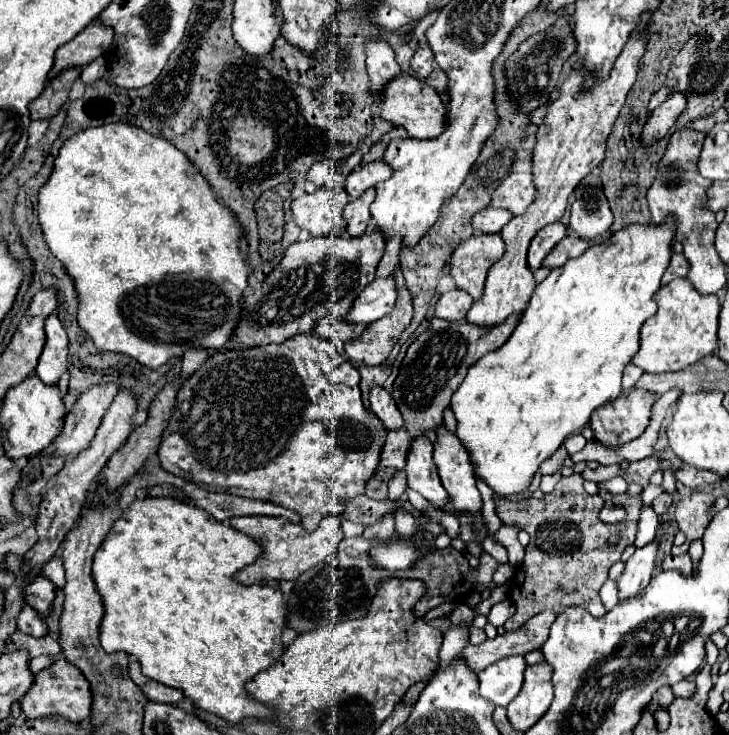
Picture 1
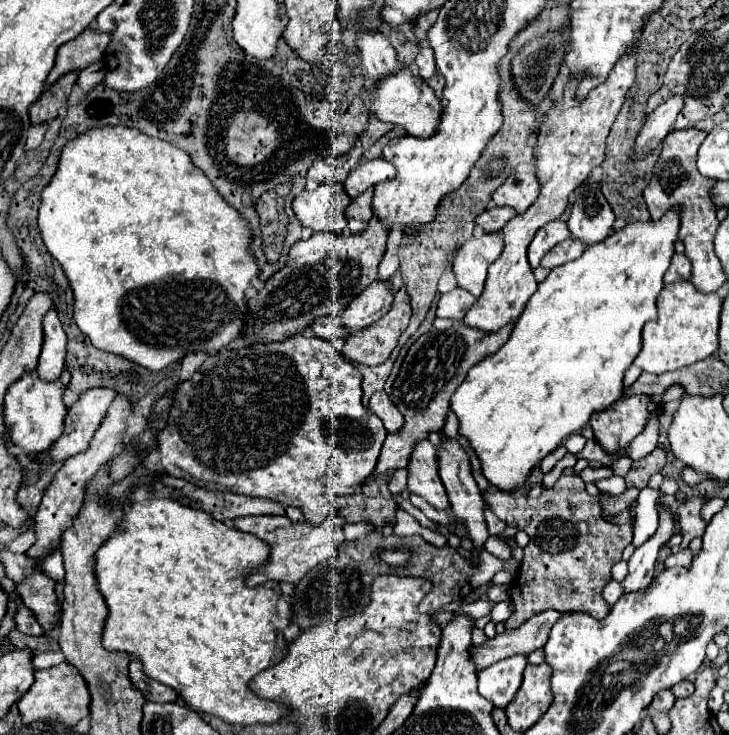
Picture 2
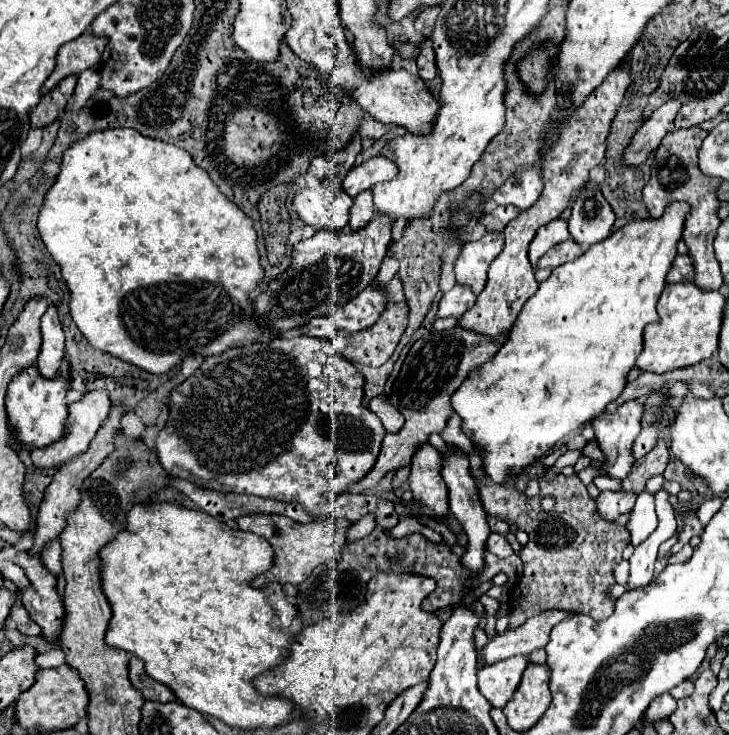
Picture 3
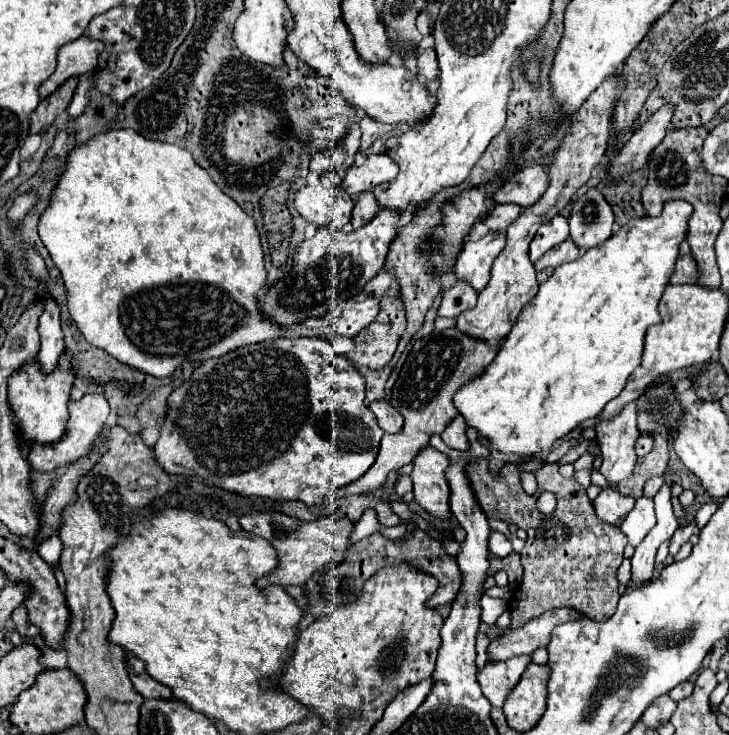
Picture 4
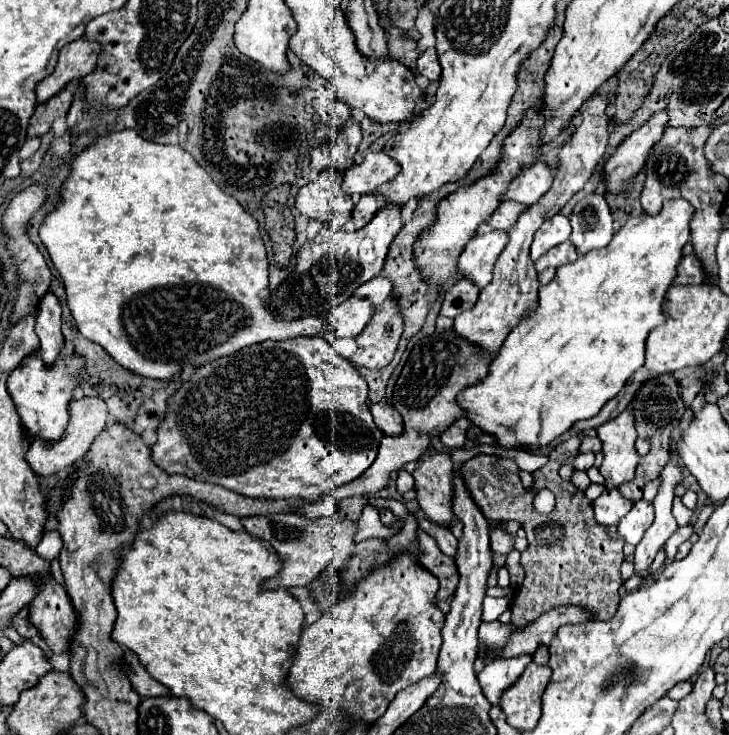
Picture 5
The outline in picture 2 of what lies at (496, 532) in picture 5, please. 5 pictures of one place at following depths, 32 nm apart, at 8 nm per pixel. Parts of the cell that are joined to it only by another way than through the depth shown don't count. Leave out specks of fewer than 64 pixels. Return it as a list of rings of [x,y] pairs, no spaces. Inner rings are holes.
[[[490,536],[490,538],[484,542],[484,548],[486,548],[492,556],[496,556],[498,560],[502,560],[502,562],[506,562],[506,560],[510,558],[510,548],[508,548],[508,544],[506,544],[504,540],[500,540],[498,536]]]

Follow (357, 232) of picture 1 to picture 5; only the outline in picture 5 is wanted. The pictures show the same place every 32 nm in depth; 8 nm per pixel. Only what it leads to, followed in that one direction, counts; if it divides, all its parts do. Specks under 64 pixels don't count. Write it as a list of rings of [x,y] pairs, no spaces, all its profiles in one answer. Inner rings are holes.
[[[374,194],[360,196],[360,200],[358,200],[358,204],[354,206],[354,212],[352,212],[356,228],[364,228],[364,224],[368,224],[378,210],[380,210],[380,206],[378,206],[378,200],[376,200]]]

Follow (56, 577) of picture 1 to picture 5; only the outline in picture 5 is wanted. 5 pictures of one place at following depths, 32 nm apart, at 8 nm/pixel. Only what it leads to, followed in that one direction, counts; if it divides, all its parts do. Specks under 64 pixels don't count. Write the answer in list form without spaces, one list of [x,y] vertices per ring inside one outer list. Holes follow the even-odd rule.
[[[56,530],[46,532],[46,534],[42,536],[42,540],[40,540],[40,544],[36,546],[36,552],[38,552],[44,560],[48,560],[48,562],[52,562],[54,558],[58,558],[60,550],[62,550],[62,540],[60,540],[60,534],[58,534]]]

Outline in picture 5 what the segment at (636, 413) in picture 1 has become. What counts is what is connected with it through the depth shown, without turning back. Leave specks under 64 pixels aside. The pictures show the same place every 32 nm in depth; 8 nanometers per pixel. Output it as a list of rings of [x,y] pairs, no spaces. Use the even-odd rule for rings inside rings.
[[[628,406],[620,416],[600,424],[596,428],[598,438],[602,440],[604,462],[600,466],[600,474],[606,478],[606,488],[618,488],[620,484],[632,480],[638,454],[634,442],[638,438],[634,428],[634,408]]]

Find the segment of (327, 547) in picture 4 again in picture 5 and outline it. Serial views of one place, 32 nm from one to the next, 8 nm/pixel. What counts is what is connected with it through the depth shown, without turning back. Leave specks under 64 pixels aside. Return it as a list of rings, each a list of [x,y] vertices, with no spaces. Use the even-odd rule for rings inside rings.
[[[276,512],[276,514],[264,514],[264,516],[246,516],[240,522],[248,534],[270,542],[282,560],[282,570],[276,576],[264,580],[262,588],[264,586],[266,588],[306,586],[312,582],[312,576],[318,576],[330,564],[342,568],[352,556],[352,548],[354,548],[352,536],[356,530],[356,522],[350,522],[350,520],[338,520],[338,518],[308,520],[298,514]]]

